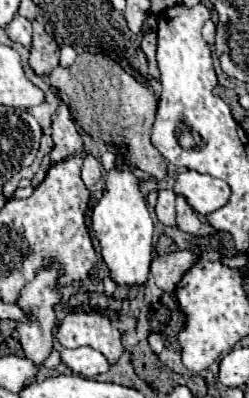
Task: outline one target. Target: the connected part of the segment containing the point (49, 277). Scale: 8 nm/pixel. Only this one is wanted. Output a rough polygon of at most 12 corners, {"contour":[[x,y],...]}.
{"contour":[[60,266],[40,270],[18,306],[32,316],[18,324],[26,358],[44,364],[54,348],[54,304]]}

